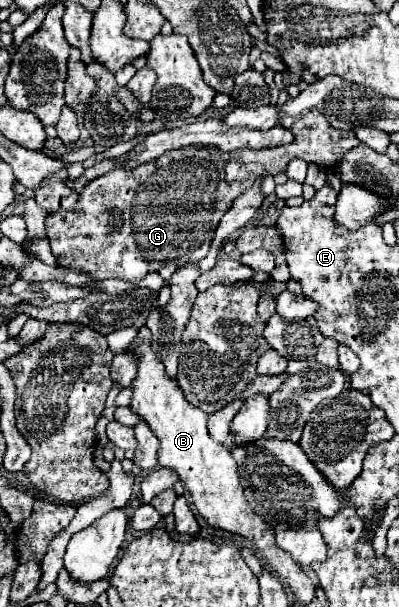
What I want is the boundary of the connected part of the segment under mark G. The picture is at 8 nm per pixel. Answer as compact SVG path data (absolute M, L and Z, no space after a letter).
M309 111L297 119L291 127L295 141L287 147L275 149L243 149L243 151L221 151L217 147L183 147L177 151L163 153L157 161L143 163L135 171L115 169L95 181L91 181L79 197L75 209L59 209L57 213L47 215L45 227L51 243L51 251L57 263L69 269L81 269L91 277L103 279L123 279L137 283L147 273L159 271L175 259L175 265L187 265L203 259L211 247L211 239L219 219L227 213L233 199L249 189L259 175L279 175L285 173L291 159L303 159L315 163L321 169L331 169L341 163L343 155L359 145L355 131L333 129L319 111Z

